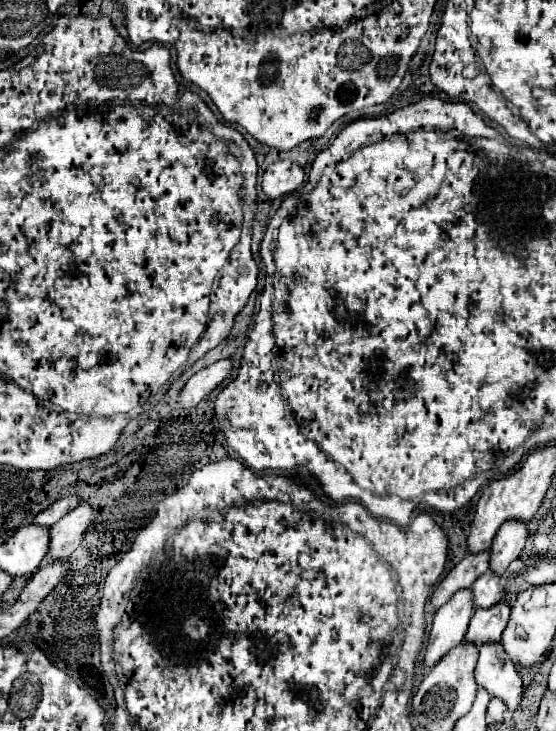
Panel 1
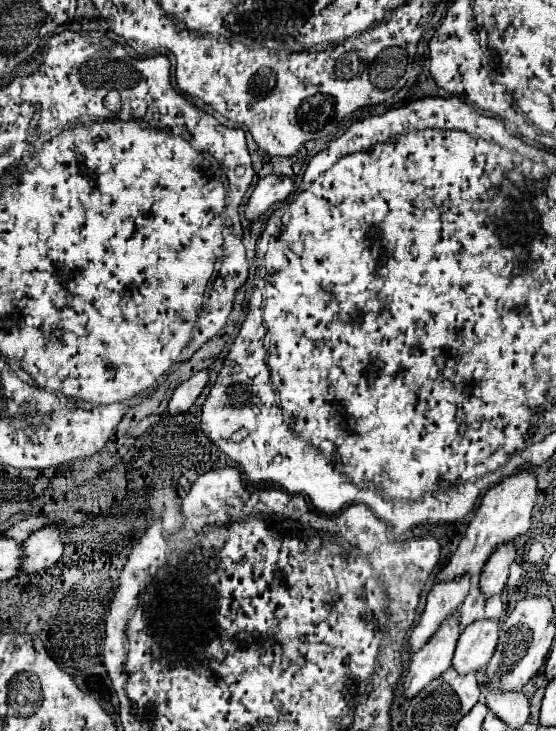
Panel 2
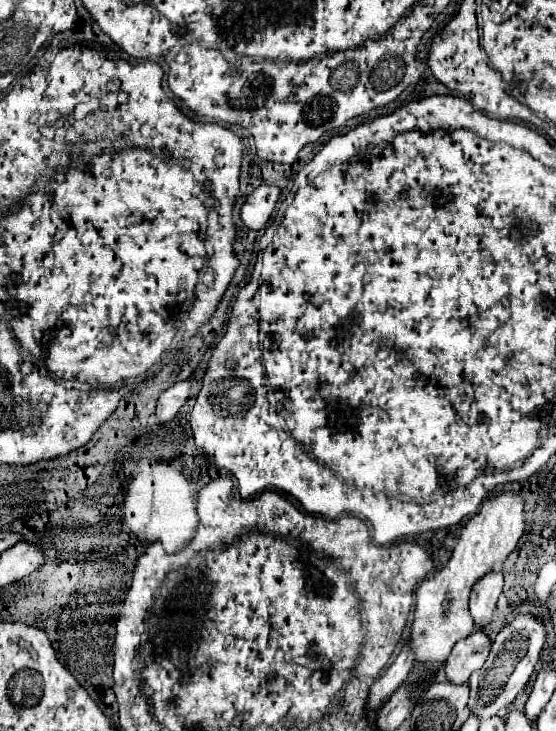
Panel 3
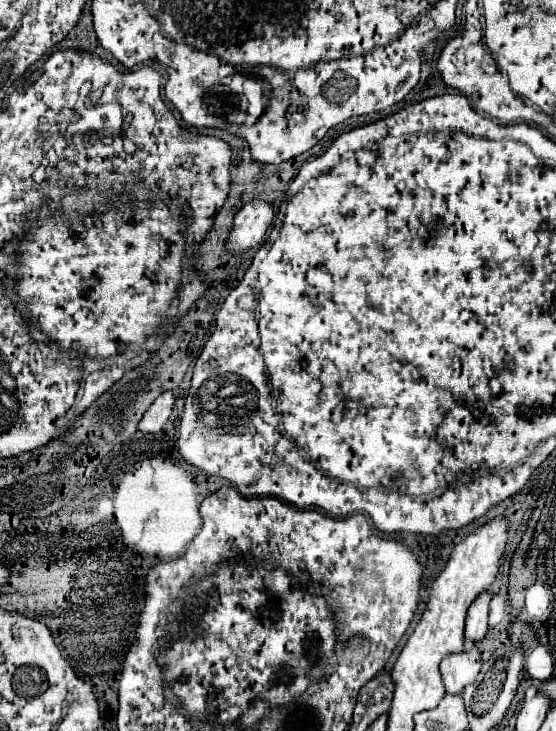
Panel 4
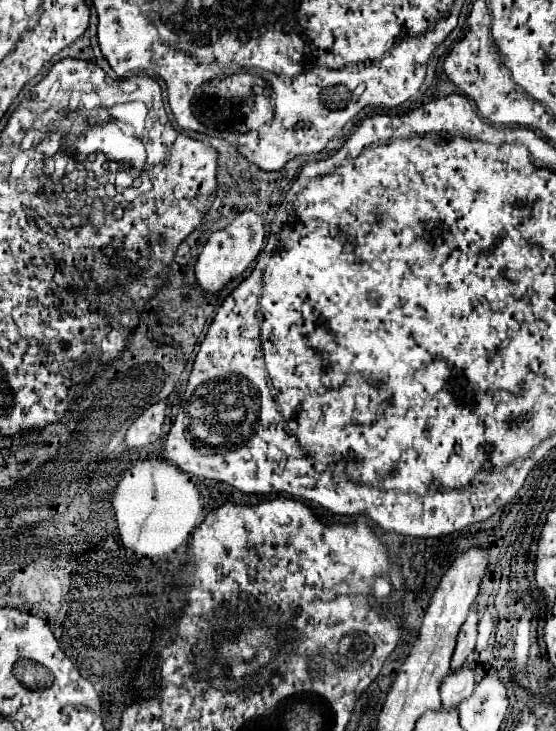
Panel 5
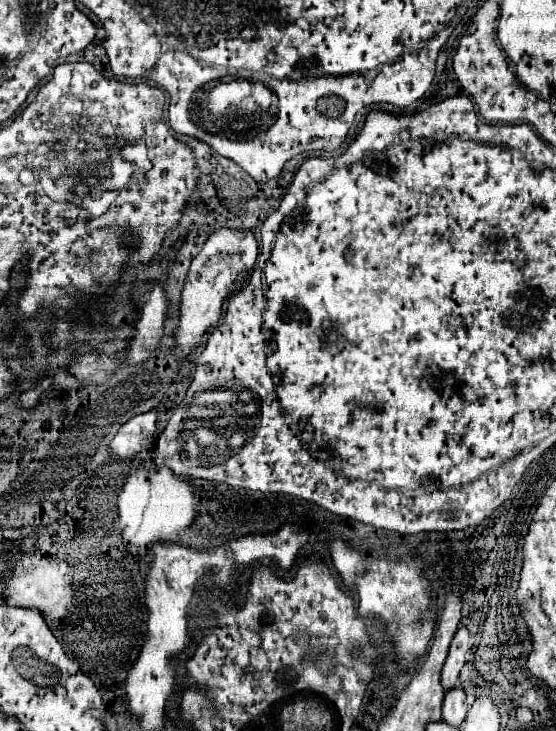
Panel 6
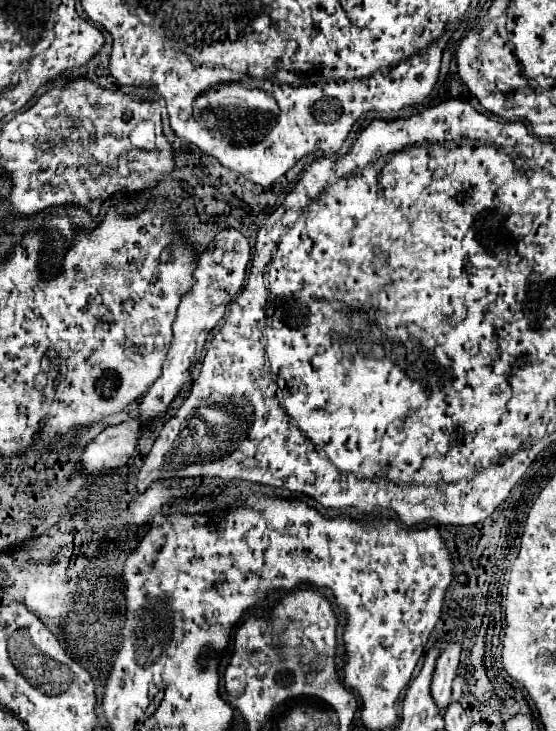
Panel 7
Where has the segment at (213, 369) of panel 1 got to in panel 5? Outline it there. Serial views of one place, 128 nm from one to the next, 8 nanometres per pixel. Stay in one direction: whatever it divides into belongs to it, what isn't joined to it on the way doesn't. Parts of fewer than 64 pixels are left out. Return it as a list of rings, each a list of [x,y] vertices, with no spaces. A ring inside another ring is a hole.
[[[166,400],[152,404],[126,432],[126,444],[130,448],[142,448],[156,438],[162,436],[162,422],[164,422]]]

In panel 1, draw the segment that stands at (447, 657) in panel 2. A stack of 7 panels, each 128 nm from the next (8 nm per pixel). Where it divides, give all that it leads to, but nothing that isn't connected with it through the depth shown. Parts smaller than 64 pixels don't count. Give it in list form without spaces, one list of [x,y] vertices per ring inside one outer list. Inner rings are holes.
[[[462,588],[446,604],[438,608],[426,644],[424,656],[426,668],[432,668],[440,660],[440,656],[444,656],[444,652],[448,652],[450,648],[454,648],[464,640],[472,612],[474,612],[474,594],[470,588]]]

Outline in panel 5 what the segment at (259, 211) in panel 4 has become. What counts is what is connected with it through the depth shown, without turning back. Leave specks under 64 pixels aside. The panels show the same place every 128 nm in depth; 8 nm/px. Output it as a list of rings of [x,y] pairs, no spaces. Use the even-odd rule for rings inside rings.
[[[250,210],[240,212],[236,216],[236,220],[230,226],[226,226],[224,230],[214,232],[196,262],[196,280],[198,280],[200,288],[206,292],[220,292],[222,288],[226,288],[226,284],[230,284],[234,278],[238,278],[262,252],[264,236],[266,236],[264,218]]]

